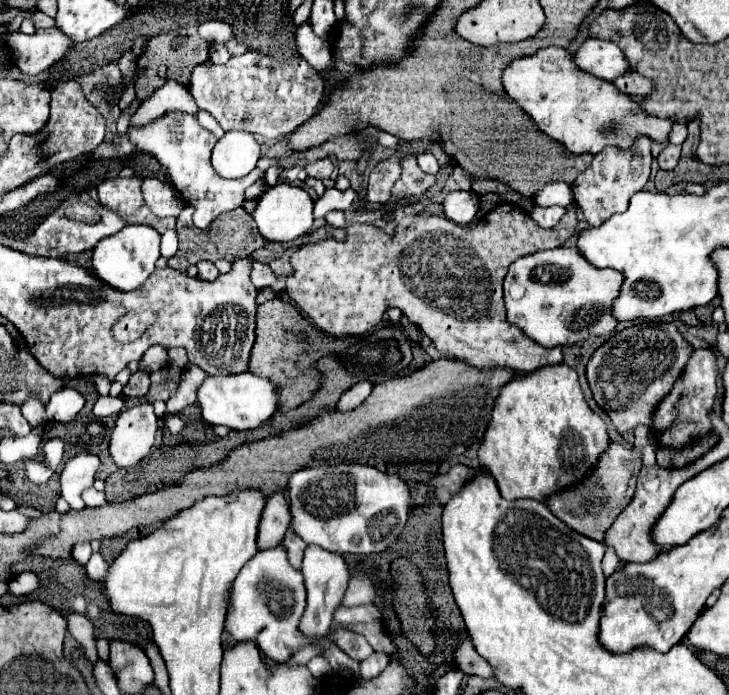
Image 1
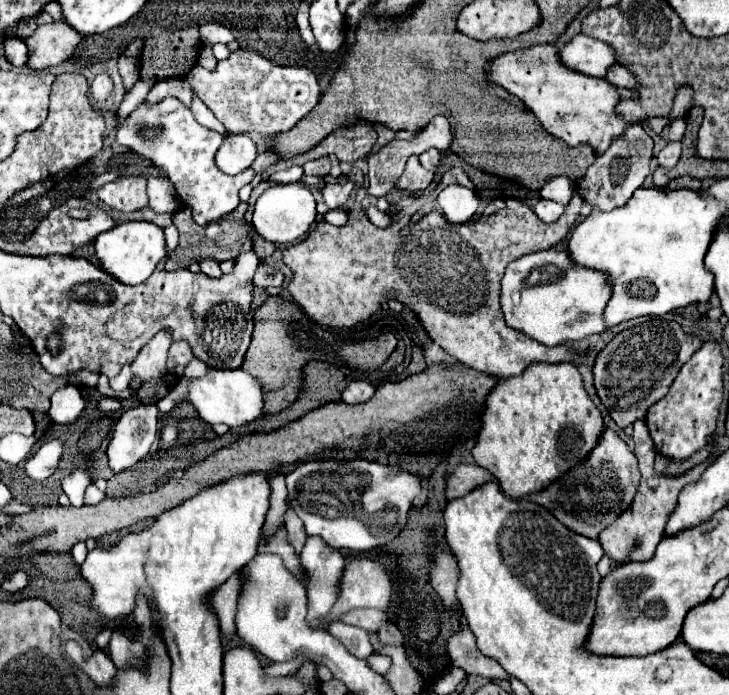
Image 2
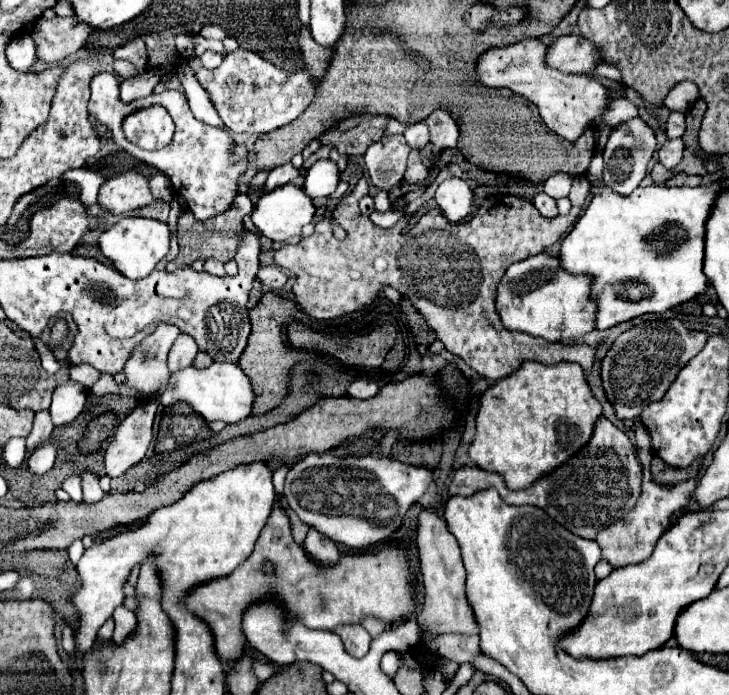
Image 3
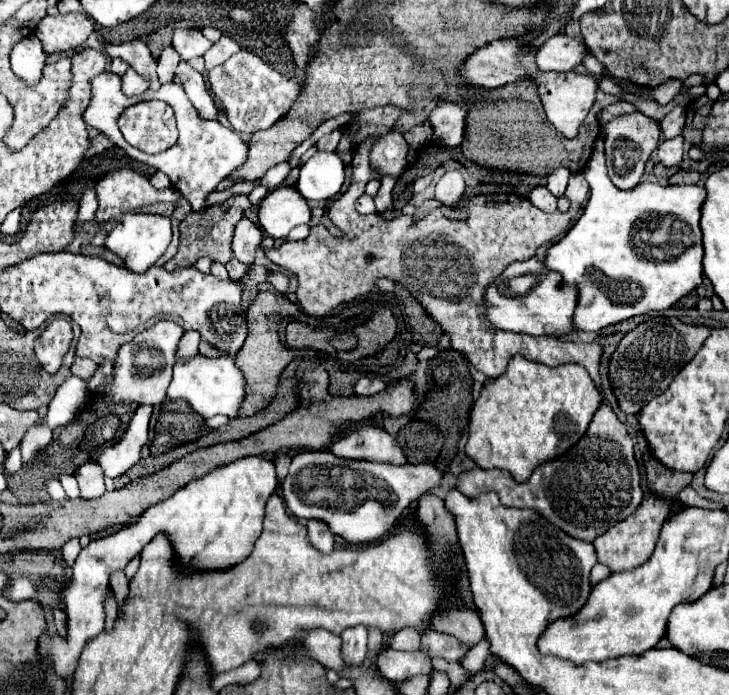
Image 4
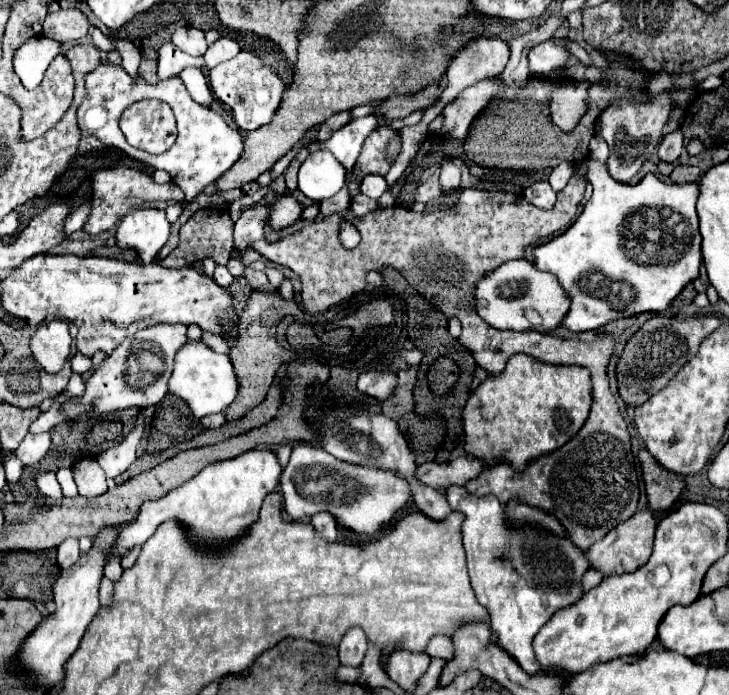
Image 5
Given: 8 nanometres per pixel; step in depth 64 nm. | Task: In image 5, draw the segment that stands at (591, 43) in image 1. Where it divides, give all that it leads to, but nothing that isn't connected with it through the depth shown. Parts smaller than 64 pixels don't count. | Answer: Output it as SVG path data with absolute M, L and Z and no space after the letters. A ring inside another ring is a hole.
M546 40L528 52L528 64L530 64L530 76L548 76L550 70L558 66L566 66L568 50L560 40Z

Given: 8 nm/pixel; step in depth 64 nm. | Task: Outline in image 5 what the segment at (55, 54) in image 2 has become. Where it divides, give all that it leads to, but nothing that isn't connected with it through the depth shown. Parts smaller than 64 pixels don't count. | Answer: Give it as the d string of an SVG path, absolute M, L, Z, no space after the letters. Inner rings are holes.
M68 8L68 10L50 12L46 16L42 34L66 44L66 42L74 42L74 40L80 40L82 36L86 36L88 28L90 28L88 18L80 10Z

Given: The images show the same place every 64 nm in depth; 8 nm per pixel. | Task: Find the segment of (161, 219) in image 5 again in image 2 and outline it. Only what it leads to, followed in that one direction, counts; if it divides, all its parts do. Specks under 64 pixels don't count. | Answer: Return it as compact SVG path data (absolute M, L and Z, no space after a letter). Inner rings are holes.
M142 220L116 224L116 228L110 228L108 232L102 232L98 236L94 246L96 246L98 258L102 260L102 268L110 272L116 280L132 286L144 282L154 272L156 264L166 256L164 228Z

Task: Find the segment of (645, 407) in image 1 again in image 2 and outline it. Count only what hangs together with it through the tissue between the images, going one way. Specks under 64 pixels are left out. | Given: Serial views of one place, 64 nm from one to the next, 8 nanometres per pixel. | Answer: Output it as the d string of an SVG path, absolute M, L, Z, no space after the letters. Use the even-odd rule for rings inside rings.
M654 318L634 328L628 328L612 338L612 342L598 354L594 364L594 384L600 400L608 408L612 420L626 428L634 420L644 420L650 404L658 402L674 382L678 370L702 348L700 336L686 334L678 322Z

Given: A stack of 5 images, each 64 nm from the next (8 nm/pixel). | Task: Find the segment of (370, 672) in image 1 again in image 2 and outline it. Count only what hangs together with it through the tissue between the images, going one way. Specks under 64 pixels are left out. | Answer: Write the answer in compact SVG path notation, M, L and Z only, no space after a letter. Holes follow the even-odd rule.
M382 654L370 656L368 662L370 662L372 668L374 668L376 672L380 672L380 674L386 674L386 672L390 670L390 666L392 666L392 658L390 658L390 656L382 656Z

